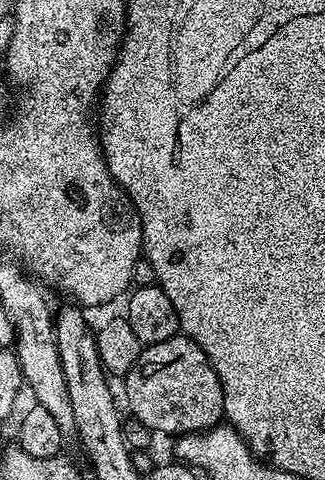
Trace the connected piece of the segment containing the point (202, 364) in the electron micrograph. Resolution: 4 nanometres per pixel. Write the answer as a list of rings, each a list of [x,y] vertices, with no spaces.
[[[179,333],[163,343],[143,346],[139,359],[124,376],[124,382],[129,414],[148,425],[154,433],[163,431],[169,437],[193,435],[199,431],[209,431],[223,422],[224,389],[220,385],[220,377],[216,377],[216,369],[212,369],[204,349],[200,349],[200,345],[196,345],[196,341],[187,335]]]

